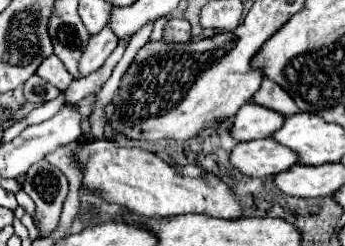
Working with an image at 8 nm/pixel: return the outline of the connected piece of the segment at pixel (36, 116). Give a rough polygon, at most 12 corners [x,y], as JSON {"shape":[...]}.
{"shape":[[64,97],[36,107],[22,119],[24,127],[54,117]]}

